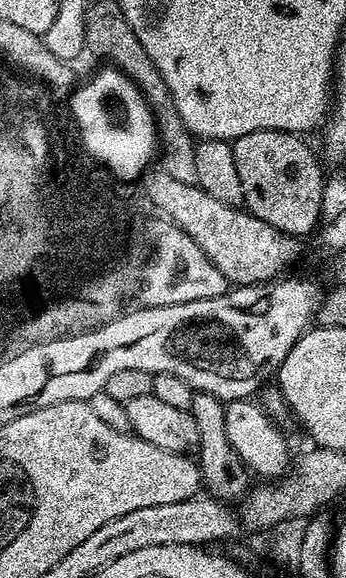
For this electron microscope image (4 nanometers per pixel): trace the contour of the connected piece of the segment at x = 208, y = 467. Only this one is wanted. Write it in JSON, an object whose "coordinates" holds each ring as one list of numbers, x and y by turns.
{"coordinates":[[195,391,191,398,190,411,194,416,199,440,196,445,196,460,200,468,201,481,205,491,213,498,223,502,236,502,243,499,251,489,252,474,236,454,236,450,226,436,225,405,219,398,209,393]]}

